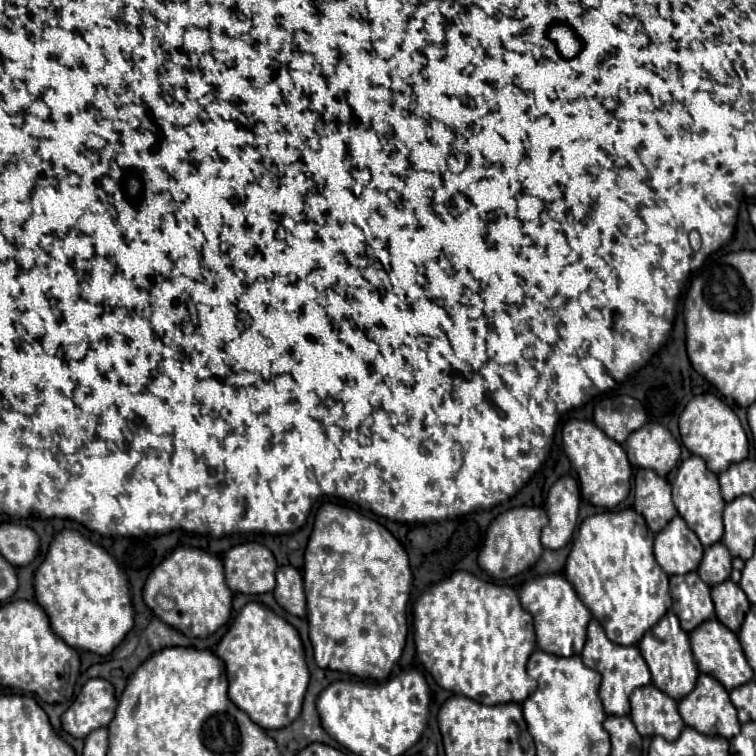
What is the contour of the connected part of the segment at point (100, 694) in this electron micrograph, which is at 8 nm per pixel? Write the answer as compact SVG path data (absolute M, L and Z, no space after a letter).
M92 678L62 714L62 728L74 738L86 738L92 730L108 726L116 704L114 686L104 678Z

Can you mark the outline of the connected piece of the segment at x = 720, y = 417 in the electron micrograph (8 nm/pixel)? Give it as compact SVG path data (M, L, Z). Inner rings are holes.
M712 392L698 394L686 404L680 416L680 436L682 436L684 446L692 454L704 458L708 468L712 468L712 472L716 474L724 472L724 468L748 456L748 438L738 416L732 412L732 408L722 398L718 398Z

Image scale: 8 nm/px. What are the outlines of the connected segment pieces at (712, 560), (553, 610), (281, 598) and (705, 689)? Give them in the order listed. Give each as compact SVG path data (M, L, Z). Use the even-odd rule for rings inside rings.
M716 542L716 544L708 546L704 550L704 558L698 566L700 578L708 586L714 586L714 584L720 584L720 582L728 580L730 572L732 572L732 556L730 556L728 548L724 548L722 542Z
M546 574L538 576L520 590L520 602L522 608L528 610L534 618L534 630L536 630L536 646L544 652L556 654L556 656L572 656L580 654L586 642L586 626L592 618L584 602L576 596L576 590L566 580L564 574Z
M280 566L276 570L276 588L274 588L276 602L286 608L290 614L304 618L306 616L306 596L304 596L304 582L302 574L294 566Z
M700 674L694 690L678 700L678 712L686 726L704 734L730 740L740 732L740 722L728 690L708 674Z

